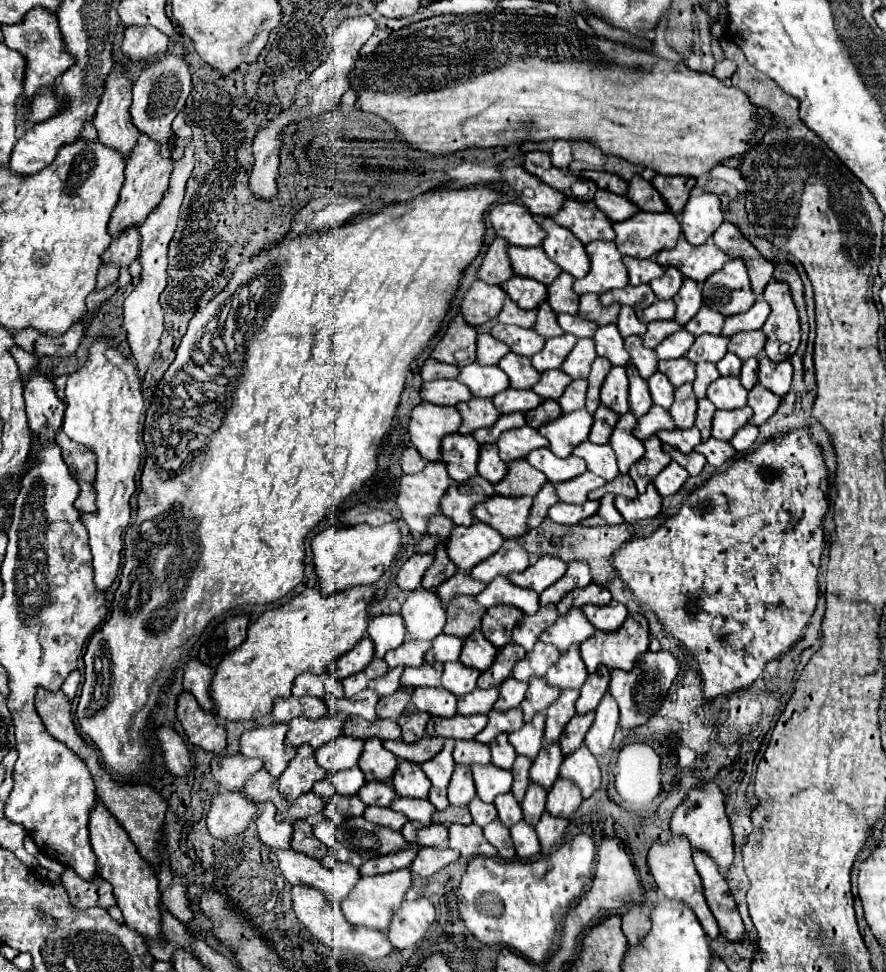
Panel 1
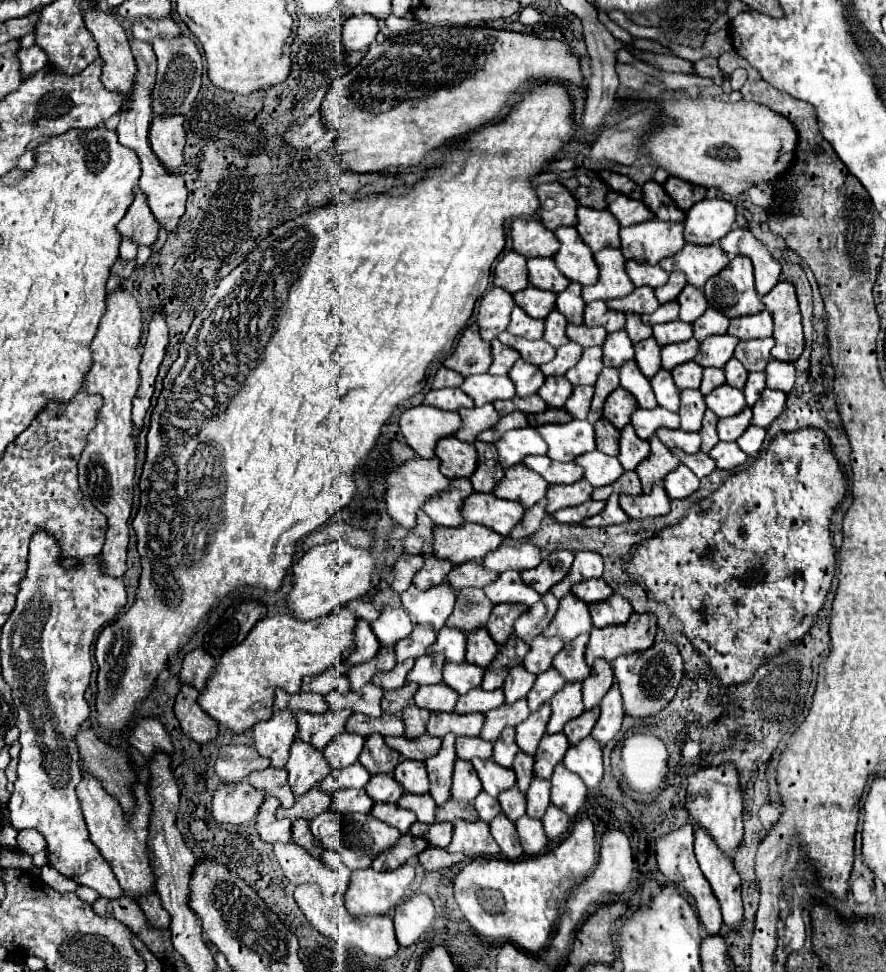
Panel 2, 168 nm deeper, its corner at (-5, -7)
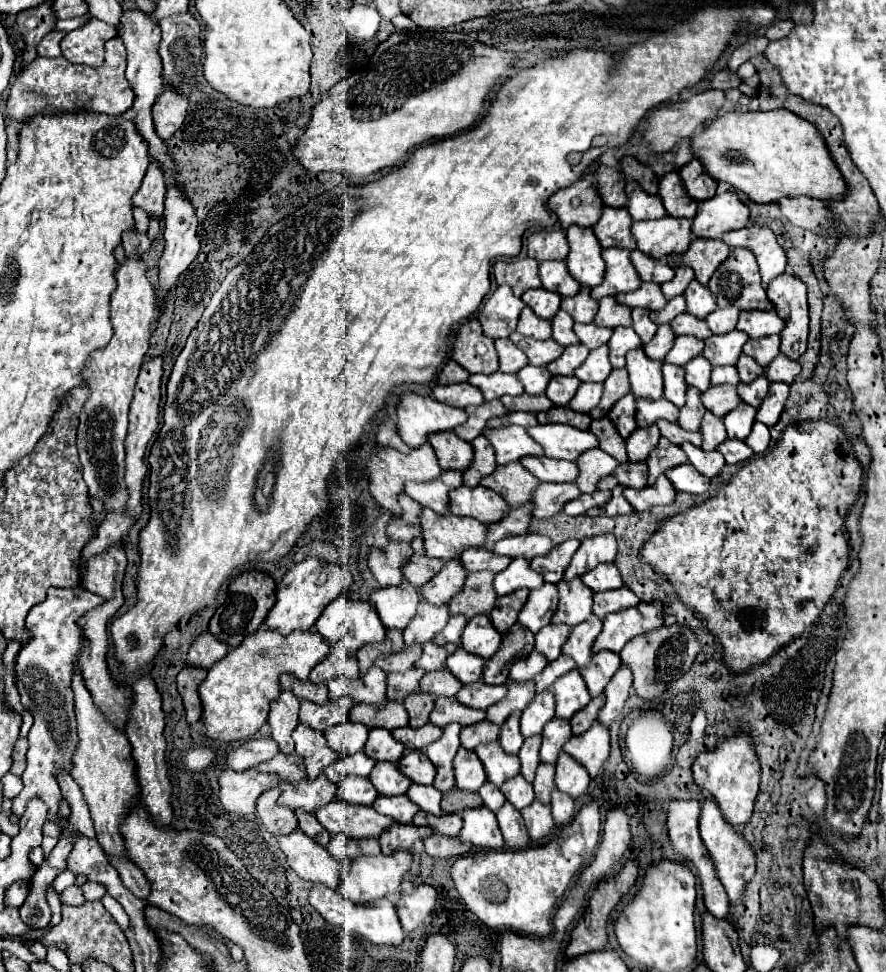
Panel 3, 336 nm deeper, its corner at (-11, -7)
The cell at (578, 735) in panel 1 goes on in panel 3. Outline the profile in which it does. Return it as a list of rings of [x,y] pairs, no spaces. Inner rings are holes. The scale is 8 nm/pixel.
[[[599,694],[599,698],[591,698],[591,702],[583,710],[575,712],[573,718],[569,720],[573,734],[583,734],[597,718],[597,712],[603,708],[603,704],[605,704],[605,694]]]

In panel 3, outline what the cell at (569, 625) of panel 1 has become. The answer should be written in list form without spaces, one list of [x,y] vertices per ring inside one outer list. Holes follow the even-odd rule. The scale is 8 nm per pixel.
[[[581,578],[561,580],[559,588],[559,608],[553,614],[553,624],[567,624],[577,626],[591,616],[593,606],[593,592],[589,586],[581,582]]]

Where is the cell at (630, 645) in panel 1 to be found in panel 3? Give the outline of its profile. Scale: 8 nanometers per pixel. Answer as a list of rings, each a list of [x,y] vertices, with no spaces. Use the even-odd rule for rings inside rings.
[[[659,600],[639,602],[639,606],[631,610],[621,610],[615,614],[607,614],[603,618],[603,630],[593,644],[593,652],[611,650],[621,652],[621,648],[635,636],[655,630],[663,626],[663,608]]]

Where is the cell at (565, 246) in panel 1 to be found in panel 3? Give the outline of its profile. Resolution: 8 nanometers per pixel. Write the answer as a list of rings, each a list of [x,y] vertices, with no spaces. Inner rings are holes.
[[[569,226],[567,228],[567,242],[571,252],[565,260],[571,276],[581,286],[597,286],[603,282],[605,276],[605,260],[601,258],[601,244],[595,238],[591,228]]]

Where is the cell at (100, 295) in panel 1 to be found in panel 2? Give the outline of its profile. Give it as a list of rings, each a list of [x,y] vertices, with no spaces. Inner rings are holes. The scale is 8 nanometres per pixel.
[[[117,260],[117,264],[111,268],[111,274],[115,274],[115,276],[121,278],[121,280],[127,280],[133,270],[135,270],[135,262],[133,262],[133,260],[129,260],[129,262]]]

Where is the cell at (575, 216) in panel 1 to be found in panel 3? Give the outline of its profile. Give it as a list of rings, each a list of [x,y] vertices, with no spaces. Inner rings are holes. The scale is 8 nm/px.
[[[603,208],[601,220],[593,226],[593,232],[603,248],[627,248],[635,250],[635,238],[631,234],[631,214],[627,208]]]

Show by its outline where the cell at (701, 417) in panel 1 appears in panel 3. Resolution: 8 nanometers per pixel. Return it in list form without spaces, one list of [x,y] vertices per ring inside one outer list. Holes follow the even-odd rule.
[[[707,410],[707,414],[703,416],[703,422],[701,422],[701,430],[703,434],[703,444],[701,444],[701,450],[709,452],[709,450],[715,450],[721,442],[727,440],[727,432],[725,432],[725,426],[723,426],[723,420],[719,420],[715,414],[711,414]]]

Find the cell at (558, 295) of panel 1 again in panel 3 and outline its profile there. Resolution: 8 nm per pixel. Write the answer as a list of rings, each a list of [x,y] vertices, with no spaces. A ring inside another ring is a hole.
[[[581,286],[579,294],[561,300],[561,310],[571,314],[571,318],[575,322],[593,322],[597,310],[599,310],[599,302],[593,300],[589,292],[591,292],[589,286]]]

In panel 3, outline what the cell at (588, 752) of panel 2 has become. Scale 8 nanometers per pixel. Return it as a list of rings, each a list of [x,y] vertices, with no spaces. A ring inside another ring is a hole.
[[[595,720],[587,734],[573,736],[563,746],[563,750],[571,754],[577,762],[581,762],[587,768],[589,776],[595,778],[601,772],[603,762],[609,758],[609,728]]]

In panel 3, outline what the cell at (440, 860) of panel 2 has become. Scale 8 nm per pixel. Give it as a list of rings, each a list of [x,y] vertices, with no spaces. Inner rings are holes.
[[[431,834],[423,840],[425,852],[433,858],[453,858],[453,856],[465,856],[471,850],[471,844],[459,842],[459,838],[447,838],[443,834]]]

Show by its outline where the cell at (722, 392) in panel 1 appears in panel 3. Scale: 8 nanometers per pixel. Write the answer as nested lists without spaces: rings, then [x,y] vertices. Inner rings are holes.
[[[719,384],[719,386],[709,386],[703,394],[701,394],[701,402],[707,410],[711,410],[715,416],[723,418],[725,414],[729,414],[735,406],[739,406],[741,398],[735,390],[735,386],[729,384]]]

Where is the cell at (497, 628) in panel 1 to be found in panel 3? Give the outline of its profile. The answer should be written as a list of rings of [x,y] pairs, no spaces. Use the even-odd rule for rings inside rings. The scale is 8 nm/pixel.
[[[515,590],[515,594],[499,596],[495,600],[495,610],[491,610],[491,622],[501,634],[505,634],[517,622],[517,614],[527,602],[527,594],[529,590]]]

